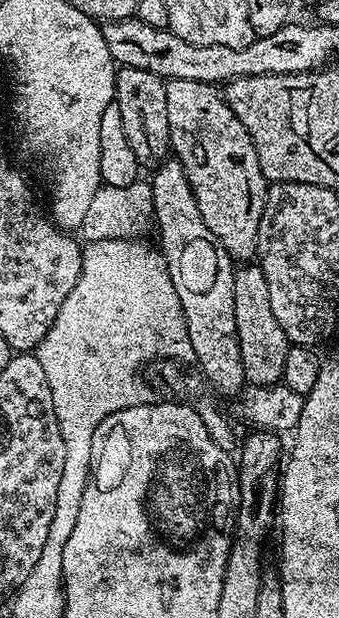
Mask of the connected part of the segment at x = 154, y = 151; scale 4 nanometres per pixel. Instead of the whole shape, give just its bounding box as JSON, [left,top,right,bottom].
[114,67,170,170]

